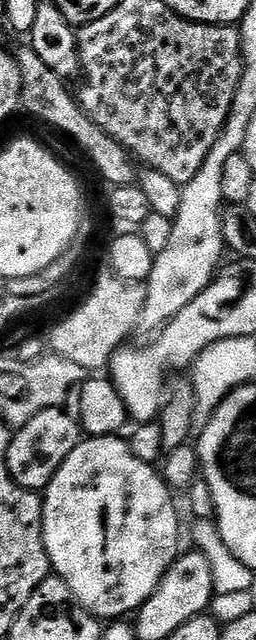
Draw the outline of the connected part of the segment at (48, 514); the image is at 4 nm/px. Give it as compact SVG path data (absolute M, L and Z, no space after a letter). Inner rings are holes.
M118 434L84 438L77 445L77 449L73 449L73 453L69 453L69 457L65 457L61 469L57 469L57 473L51 478L51 484L45 489L43 495L43 540L51 562L51 570L58 578L65 581L65 585L69 585L75 600L90 615L94 615L100 621L119 621L124 617L134 616L139 607L145 605L145 601L149 601L149 597L161 585L165 573L174 565L175 560L181 554L179 515L175 512L174 501L171 500L173 498L171 488L163 480L162 474L152 464L141 461L141 457L134 455L131 452L130 442L126 438L121 438Z

